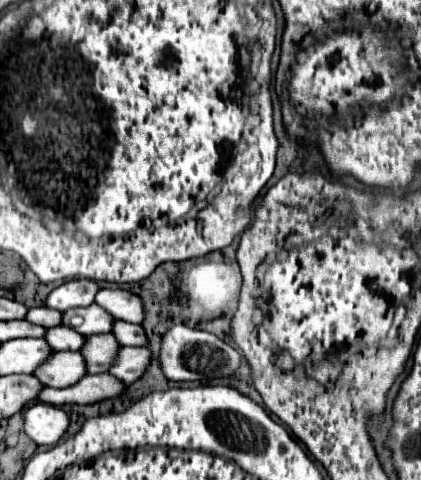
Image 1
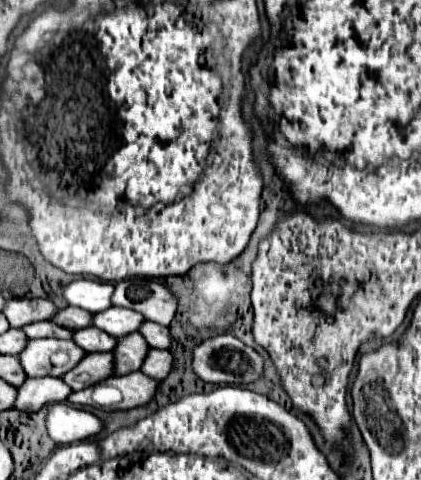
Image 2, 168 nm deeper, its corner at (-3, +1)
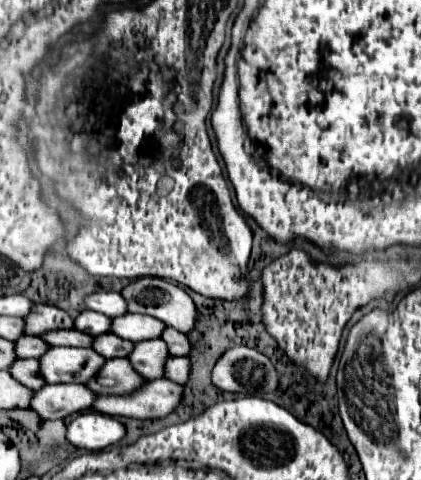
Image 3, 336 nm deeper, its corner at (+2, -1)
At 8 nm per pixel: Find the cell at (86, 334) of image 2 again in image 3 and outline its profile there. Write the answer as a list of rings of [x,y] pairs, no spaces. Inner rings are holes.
[[[101,334],[95,338],[93,342],[93,350],[101,352],[101,356],[105,358],[125,358],[129,356],[129,352],[133,352],[133,342],[131,340],[123,340],[115,334]]]

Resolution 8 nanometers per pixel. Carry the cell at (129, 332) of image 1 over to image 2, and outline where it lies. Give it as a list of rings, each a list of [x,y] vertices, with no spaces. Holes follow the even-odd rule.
[[[142,322],[138,332],[144,336],[150,348],[170,348],[170,332],[166,326],[154,322]]]

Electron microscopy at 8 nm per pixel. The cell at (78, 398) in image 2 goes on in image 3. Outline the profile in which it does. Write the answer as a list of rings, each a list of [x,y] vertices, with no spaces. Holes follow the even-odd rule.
[[[149,380],[129,396],[99,396],[93,408],[109,416],[157,420],[169,416],[183,398],[183,386],[171,380]]]

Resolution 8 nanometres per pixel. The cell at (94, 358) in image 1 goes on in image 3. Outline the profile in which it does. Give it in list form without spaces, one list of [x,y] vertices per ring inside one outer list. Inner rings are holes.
[[[157,338],[157,340],[137,342],[133,352],[129,354],[129,360],[143,378],[157,380],[165,378],[165,362],[169,356],[171,354],[167,350],[167,344],[161,338]]]

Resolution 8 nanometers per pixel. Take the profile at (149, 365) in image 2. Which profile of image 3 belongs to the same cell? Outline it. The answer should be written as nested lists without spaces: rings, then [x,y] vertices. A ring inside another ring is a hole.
[[[169,358],[165,364],[165,376],[177,384],[185,384],[189,380],[191,360],[185,358]]]

